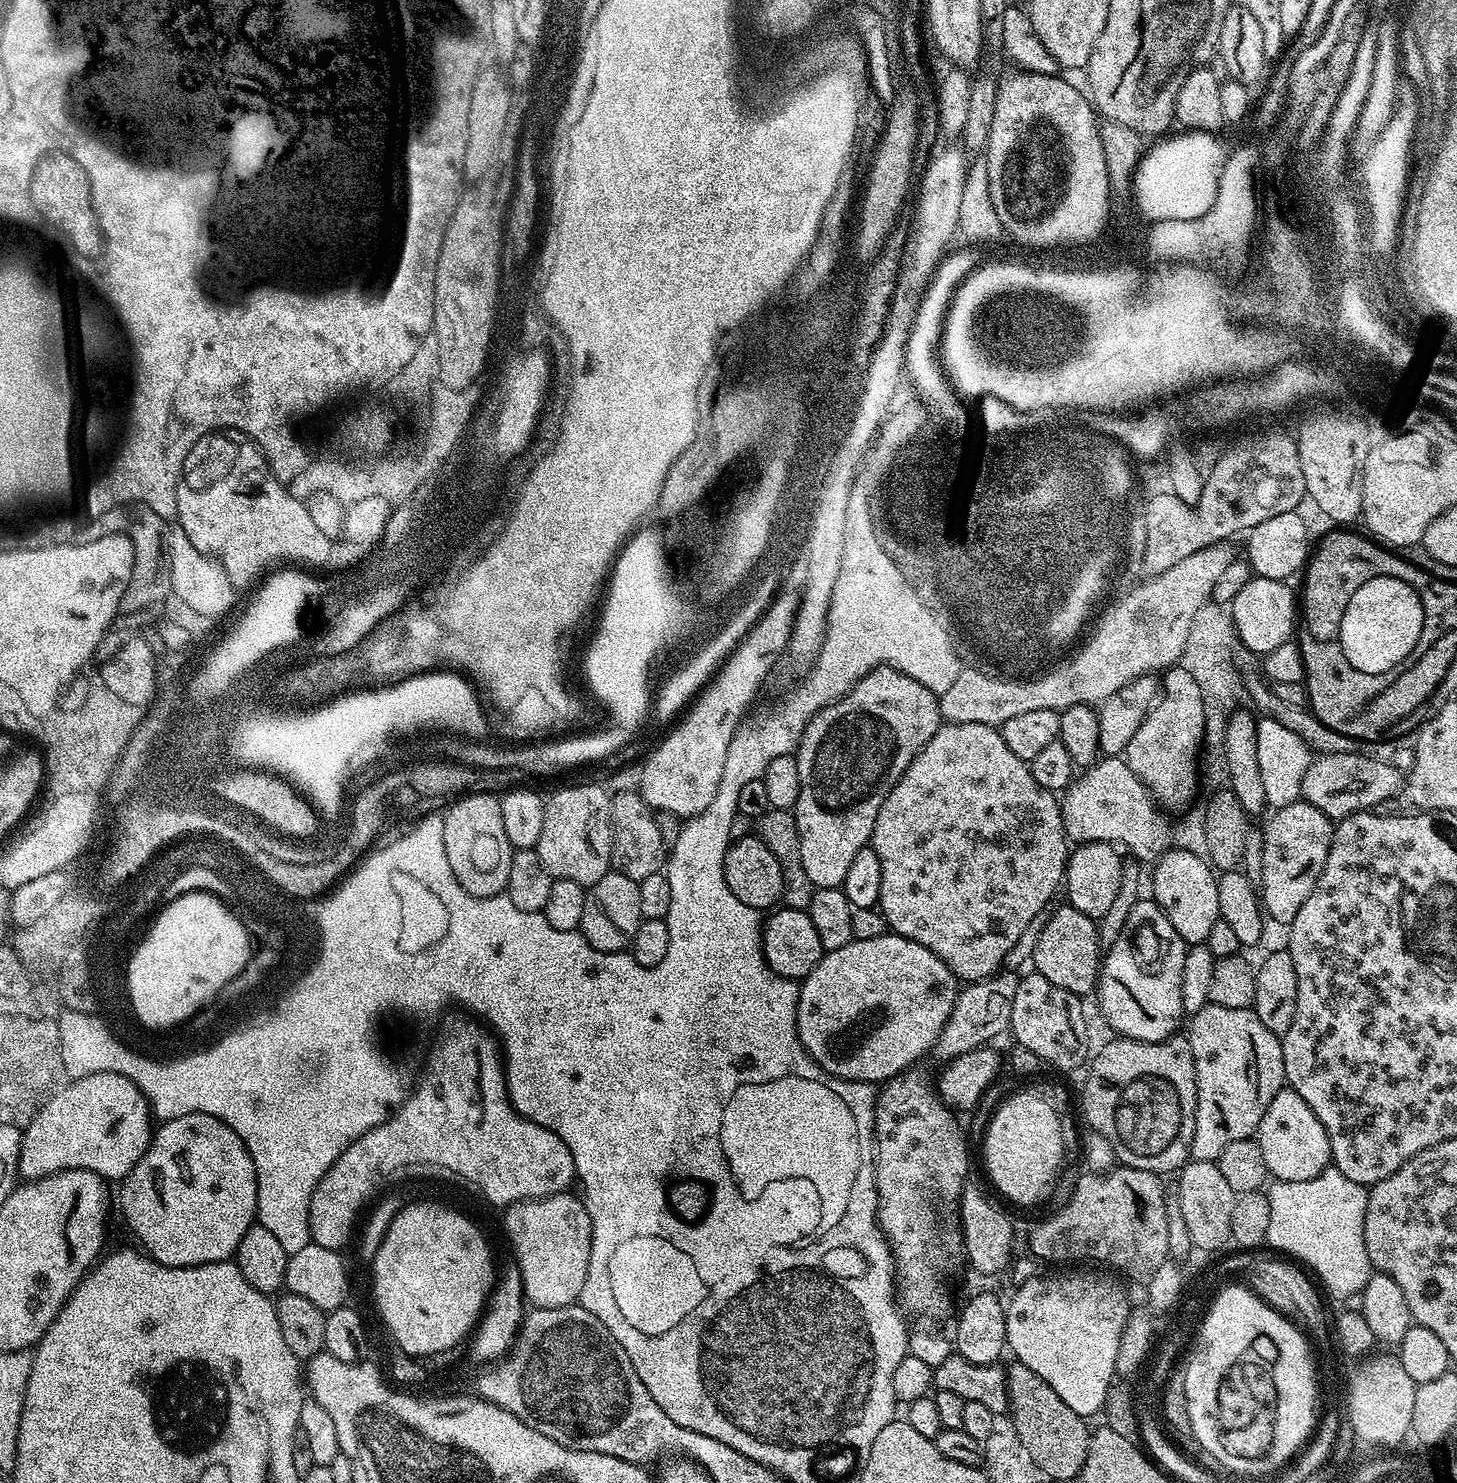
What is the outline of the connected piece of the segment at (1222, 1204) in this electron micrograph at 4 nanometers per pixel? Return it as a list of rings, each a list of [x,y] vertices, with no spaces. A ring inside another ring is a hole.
[[[1189,1159],[1188,1163],[1179,1169],[1179,1176],[1180,1181],[1176,1184],[1174,1196],[1181,1206],[1193,1249],[1200,1249],[1205,1254],[1218,1251],[1224,1243],[1227,1245],[1232,1239],[1230,1214],[1234,1214],[1238,1193],[1230,1190],[1230,1185],[1215,1160]]]

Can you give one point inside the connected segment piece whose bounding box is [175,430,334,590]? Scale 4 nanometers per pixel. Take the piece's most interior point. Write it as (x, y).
(229, 503)

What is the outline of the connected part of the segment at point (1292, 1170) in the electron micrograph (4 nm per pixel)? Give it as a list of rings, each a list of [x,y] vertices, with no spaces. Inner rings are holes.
[[[1287,1086],[1281,1088],[1270,1106],[1266,1106],[1255,1139],[1260,1141],[1269,1177],[1276,1180],[1306,1182],[1306,1178],[1318,1178],[1318,1174],[1332,1164],[1330,1138],[1322,1122],[1318,1122],[1314,1110],[1310,1110],[1310,1106],[1306,1106],[1306,1102],[1302,1102],[1302,1098]]]

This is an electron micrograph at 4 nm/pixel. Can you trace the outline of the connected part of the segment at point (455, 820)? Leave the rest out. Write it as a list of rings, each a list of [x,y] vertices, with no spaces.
[[[473,792],[459,797],[443,813],[442,842],[446,846],[446,859],[450,861],[450,870],[454,870],[454,878],[471,894],[471,896],[498,896],[507,889],[510,878],[510,862],[513,846],[510,838],[506,838],[506,829],[502,826],[502,810],[500,796],[491,792]]]

